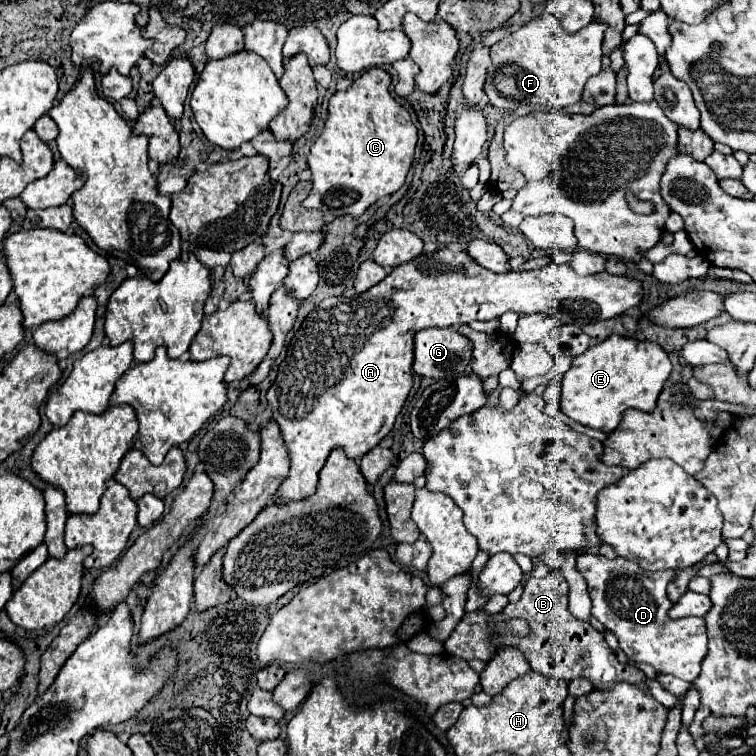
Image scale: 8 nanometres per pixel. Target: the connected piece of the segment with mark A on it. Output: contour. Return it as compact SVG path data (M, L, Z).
M442 246L442 248L436 248L430 256L428 254L420 254L416 256L414 260L402 264L402 266L396 266L380 284L372 286L368 292L364 294L356 294L354 298L328 298L324 302L320 302L304 320L304 324L300 326L300 330L294 334L290 346L288 346L288 352L286 352L286 358L282 360L280 368L278 368L278 378L274 380L274 384L270 386L268 390L268 402L272 406L272 418L280 424L280 430L282 430L282 436L284 436L284 442L288 444L288 450L290 450L290 474L288 478L282 482L278 494L276 494L276 502L284 502L284 500L302 500L306 496L310 496L312 492L316 492L316 480L318 480L318 472L322 470L328 454L332 452L332 448L336 446L344 446L346 450L346 456L352 456L354 460L360 460L368 450L372 450L394 426L394 420L396 416L400 414L410 390L412 390L412 384L414 384L414 376L412 376L412 362L414 362L414 336L416 332L424 330L424 328L438 327L449 328L451 326L462 326L462 324L468 324L472 320L496 320L500 318L502 314L506 312L516 312L518 316L528 316L528 314L548 314L548 316L554 316L558 320L562 320L564 324L578 324L578 326L586 326L590 322L598 322L598 320L608 320L612 316L620 316L622 312L626 312L628 308L634 308L638 306L642 300L642 284L638 280L632 280L632 278L626 278L626 276L614 276L614 274L608 274L608 272L602 272L602 274L594 274L594 276L578 276L568 264L548 264L544 268L538 268L530 271L508 271L506 273L496 274L496 272L488 272L486 268L482 268L472 256L468 256L466 250L452 250L450 246Z

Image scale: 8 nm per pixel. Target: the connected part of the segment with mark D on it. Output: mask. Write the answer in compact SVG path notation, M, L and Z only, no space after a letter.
M578 554L576 556L576 568L582 574L582 578L588 582L588 594L592 598L592 616L600 620L606 630L610 630L618 642L624 654L634 660L634 662L646 662L650 664L656 672L662 674L672 674L676 678L682 678L686 682L694 682L696 676L700 674L702 660L708 652L708 634L706 634L706 622L704 618L678 618L672 620L668 616L670 608L674 606L666 594L668 584L676 576L676 570L664 570L664 572L648 572L636 564L636 560L628 558L614 558L608 560L602 554Z

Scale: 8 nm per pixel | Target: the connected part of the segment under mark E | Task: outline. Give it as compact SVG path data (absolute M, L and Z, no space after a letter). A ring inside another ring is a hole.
M610 336L574 358L572 368L562 378L562 410L582 426L612 434L622 420L622 412L628 408L650 412L656 408L656 398L670 370L672 364L660 344L640 338Z

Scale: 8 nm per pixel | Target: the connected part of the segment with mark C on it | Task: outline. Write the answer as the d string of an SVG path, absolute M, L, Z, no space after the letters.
M370 68L346 92L336 92L328 104L328 120L324 132L312 144L308 154L308 168L312 170L312 190L304 200L306 208L316 208L332 216L362 216L364 210L378 202L382 196L396 192L412 166L414 148L418 142L418 130L408 114L408 110L396 102L390 94L392 76L382 68Z

